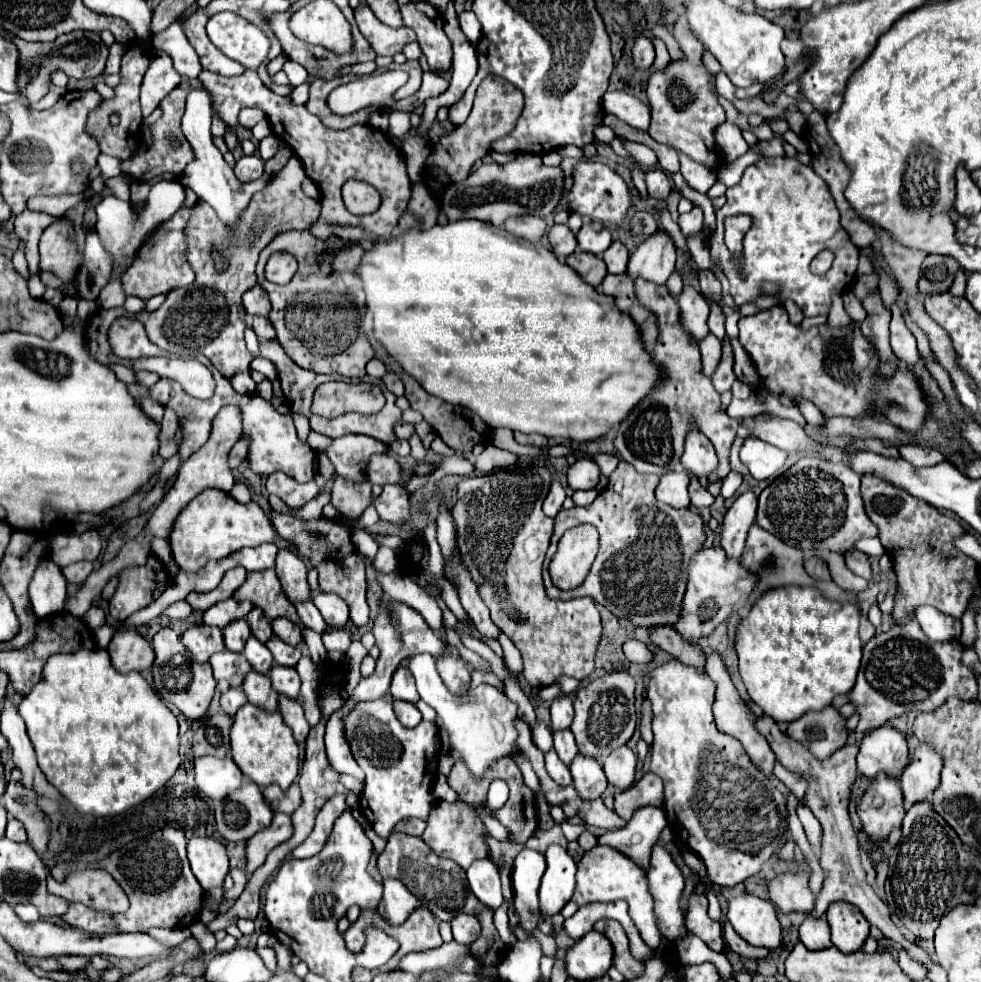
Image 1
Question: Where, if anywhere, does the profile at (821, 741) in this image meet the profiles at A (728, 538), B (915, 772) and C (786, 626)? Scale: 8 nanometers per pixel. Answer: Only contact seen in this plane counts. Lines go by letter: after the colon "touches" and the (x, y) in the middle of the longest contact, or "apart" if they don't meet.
A: apart
B: apart
C: touches (809, 711)

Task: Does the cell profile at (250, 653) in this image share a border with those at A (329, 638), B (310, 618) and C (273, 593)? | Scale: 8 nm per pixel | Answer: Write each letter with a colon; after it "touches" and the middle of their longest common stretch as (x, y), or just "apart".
A: apart
B: apart
C: apart

